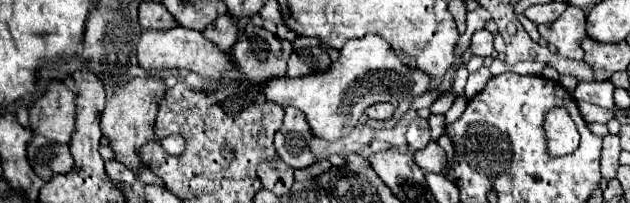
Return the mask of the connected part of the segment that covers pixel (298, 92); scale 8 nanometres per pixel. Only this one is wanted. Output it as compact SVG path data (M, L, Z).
M367 35L367 37L361 37L361 39L347 41L343 45L343 49L341 49L339 61L335 61L325 73L305 75L305 77L297 77L297 79L275 77L275 79L267 81L265 97L273 99L275 103L279 103L283 107L291 105L291 107L301 109L305 113L305 117L307 117L307 123L311 127L313 137L323 139L323 141L337 141L341 137L347 137L357 127L357 123L363 119L365 109L369 105L381 103L381 101L399 103L403 99L411 99L411 97L423 95L425 91L429 91L429 85L431 85L429 77L425 77L423 73L411 71L405 65L401 65L401 61L393 55L393 51L391 51L391 47L387 45L385 39L381 39L379 35Z

